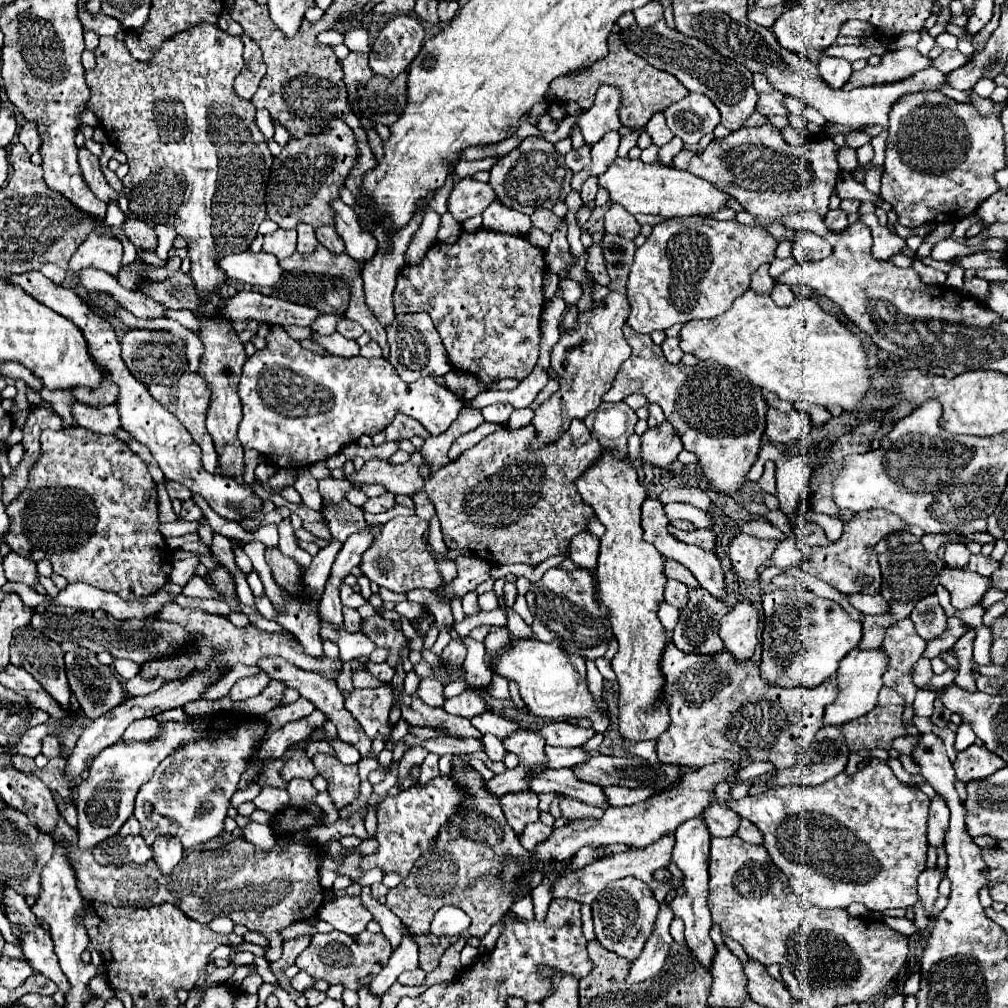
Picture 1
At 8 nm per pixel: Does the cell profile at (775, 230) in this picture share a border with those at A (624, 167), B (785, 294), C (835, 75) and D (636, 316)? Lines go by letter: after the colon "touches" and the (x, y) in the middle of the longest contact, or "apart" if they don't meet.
A: touches (702, 179)
B: apart
C: apart
D: touches (768, 233)

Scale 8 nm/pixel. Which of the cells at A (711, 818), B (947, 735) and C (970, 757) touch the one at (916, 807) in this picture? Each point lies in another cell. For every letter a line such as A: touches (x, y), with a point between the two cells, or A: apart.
A: touches (732, 810)
B: apart
C: apart

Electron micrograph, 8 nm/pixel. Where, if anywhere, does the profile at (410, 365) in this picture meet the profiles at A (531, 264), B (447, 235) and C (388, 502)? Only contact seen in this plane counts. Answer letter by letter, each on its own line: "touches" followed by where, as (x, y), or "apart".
A: touches (436, 331)
B: apart
C: apart

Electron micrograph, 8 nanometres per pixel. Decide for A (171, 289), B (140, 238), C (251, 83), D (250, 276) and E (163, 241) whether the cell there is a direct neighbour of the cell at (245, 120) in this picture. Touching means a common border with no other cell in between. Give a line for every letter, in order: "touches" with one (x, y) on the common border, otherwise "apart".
A: touches (195, 285)
B: touches (142, 219)
C: touches (236, 92)
D: touches (225, 255)
E: touches (168, 225)

